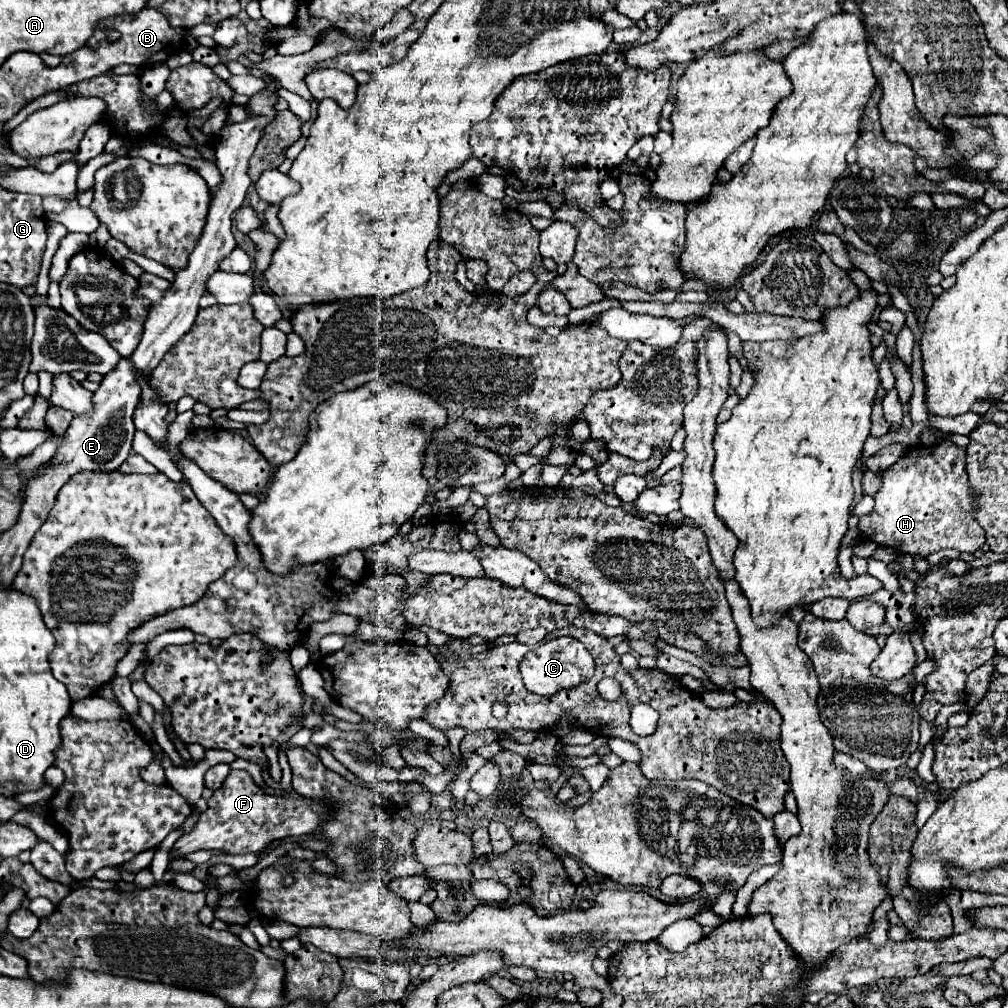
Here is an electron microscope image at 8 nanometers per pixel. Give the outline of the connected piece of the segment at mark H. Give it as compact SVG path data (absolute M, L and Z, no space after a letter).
M950 439L938 445L928 445L928 447L918 445L910 449L906 457L898 459L896 465L892 465L882 473L882 489L874 495L876 505L872 513L860 517L858 529L862 531L862 535L870 541L876 541L882 547L924 557L940 549L956 549L960 553L970 553L970 555L978 551L984 545L986 537L974 517L976 505L972 503L972 491L968 491L968 473L964 471L964 459L966 459L966 449L954 445Z

